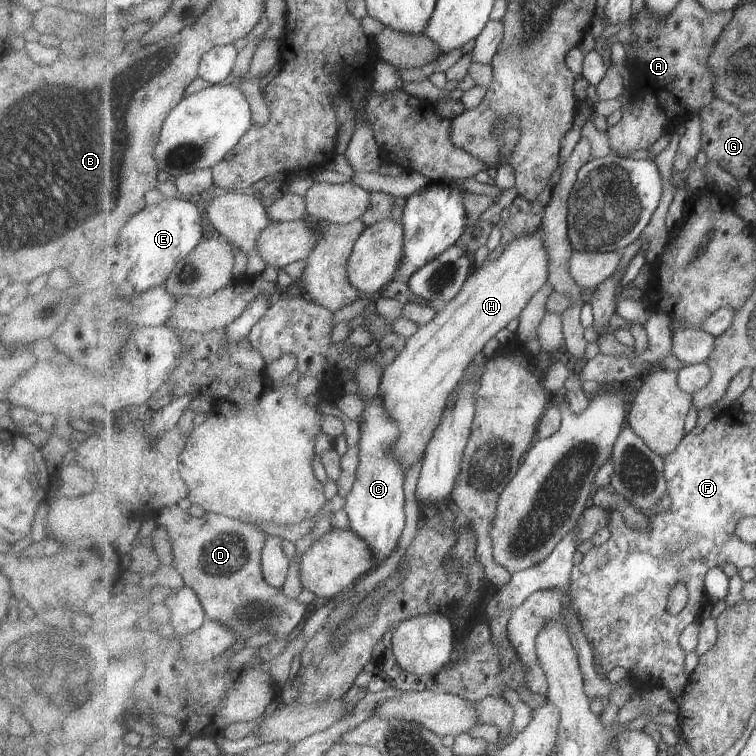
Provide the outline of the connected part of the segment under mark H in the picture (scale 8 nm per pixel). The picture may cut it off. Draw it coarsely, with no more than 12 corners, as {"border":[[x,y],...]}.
{"border":[[541,228],[470,274],[378,395],[424,458],[467,367],[549,283]]}

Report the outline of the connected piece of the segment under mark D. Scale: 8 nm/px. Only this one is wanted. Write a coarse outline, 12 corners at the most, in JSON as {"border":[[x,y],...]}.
{"border":[[176,504],[173,567],[240,644],[292,638],[307,604],[267,584],[258,526]]}

